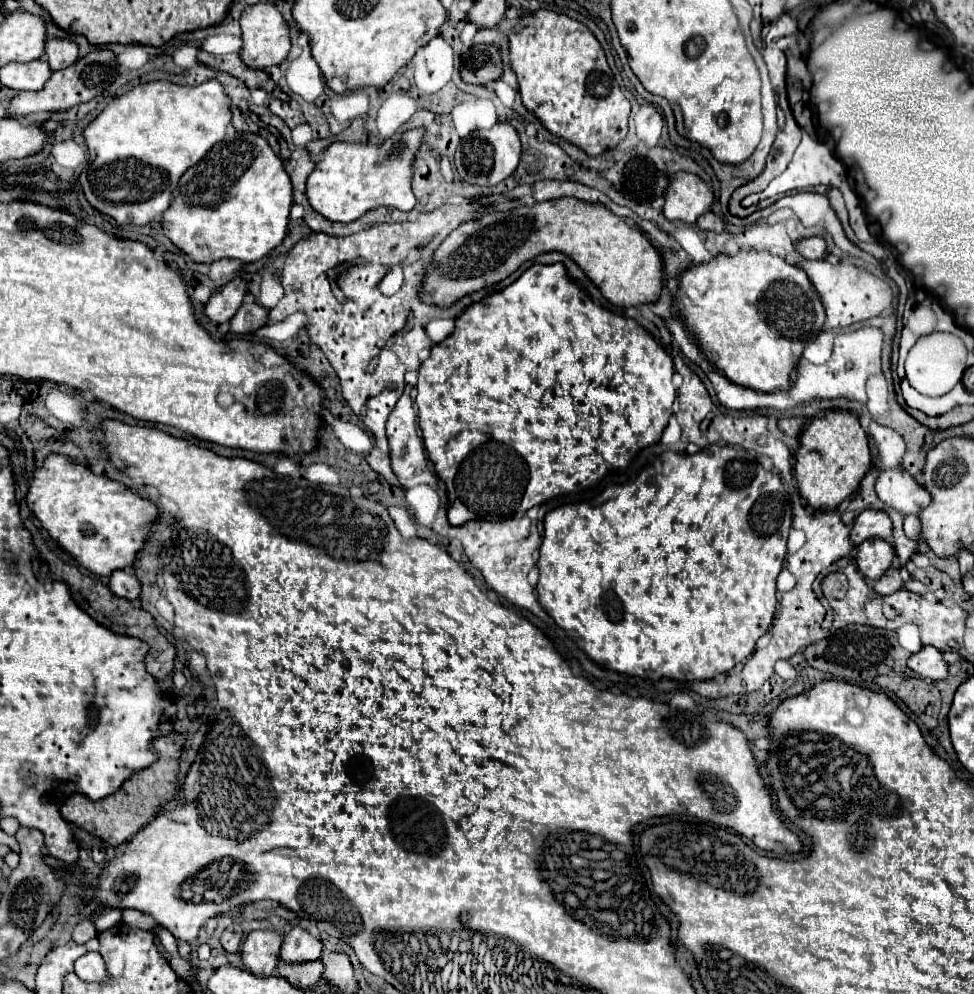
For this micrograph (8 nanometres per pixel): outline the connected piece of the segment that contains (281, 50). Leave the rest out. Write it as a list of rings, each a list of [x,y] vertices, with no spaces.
[[[258,3],[258,5],[246,7],[240,19],[240,27],[242,27],[242,39],[244,39],[244,47],[240,55],[248,67],[266,69],[266,67],[274,67],[286,61],[290,53],[290,27],[274,5]]]

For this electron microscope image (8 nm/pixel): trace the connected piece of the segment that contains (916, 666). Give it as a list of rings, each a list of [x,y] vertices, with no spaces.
[[[926,645],[926,647],[922,647],[922,651],[914,653],[908,659],[908,667],[912,671],[916,671],[920,677],[934,679],[934,681],[948,677],[948,663],[944,661],[942,651],[938,651],[932,645]]]

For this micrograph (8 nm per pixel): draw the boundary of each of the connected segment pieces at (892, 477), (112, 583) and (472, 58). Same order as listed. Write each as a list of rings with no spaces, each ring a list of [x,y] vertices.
[[[904,469],[880,471],[876,481],[878,497],[894,511],[902,515],[918,515],[922,507],[928,507],[928,491],[918,485]]]
[[[118,569],[118,571],[114,571],[110,575],[108,587],[110,587],[110,591],[114,595],[130,599],[130,601],[136,601],[140,597],[140,583],[138,583],[138,579],[132,573],[122,571],[122,569]]]
[[[474,45],[462,55],[462,79],[470,85],[486,85],[502,77],[502,55],[496,45]]]

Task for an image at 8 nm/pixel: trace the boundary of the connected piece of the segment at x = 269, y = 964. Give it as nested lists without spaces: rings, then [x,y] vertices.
[[[270,929],[248,933],[242,943],[242,963],[256,977],[268,977],[274,973],[278,963],[278,953],[282,945],[282,935]]]

